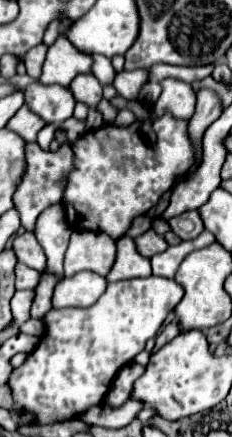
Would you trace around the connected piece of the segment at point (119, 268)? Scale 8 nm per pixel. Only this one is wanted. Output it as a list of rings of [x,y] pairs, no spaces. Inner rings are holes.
[[[119,238],[117,240],[117,260],[111,272],[105,276],[107,280],[129,280],[129,278],[143,278],[151,274],[149,258],[137,254],[133,246],[133,238]]]

